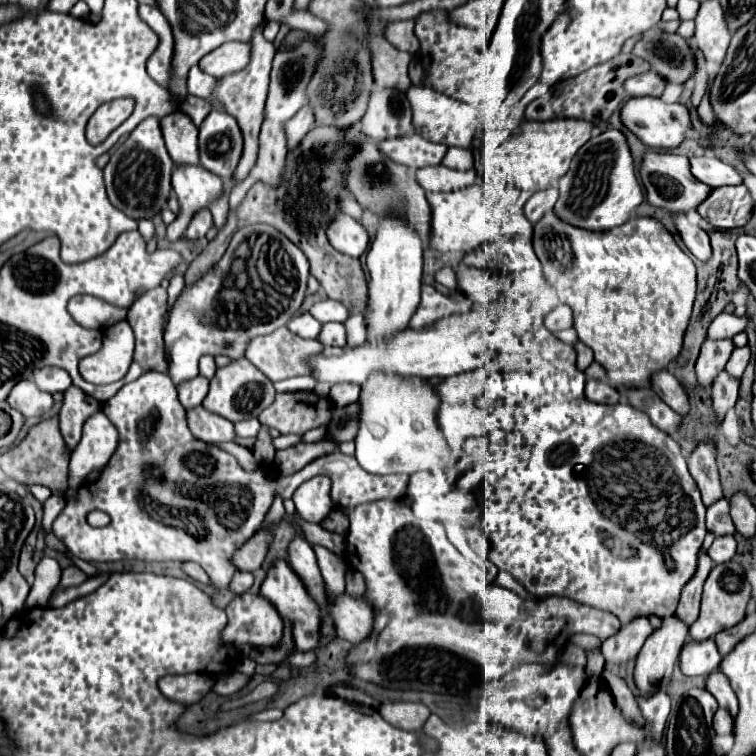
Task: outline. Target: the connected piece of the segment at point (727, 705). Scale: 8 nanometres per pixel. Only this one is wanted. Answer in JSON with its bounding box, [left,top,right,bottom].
[707,669,739,719]

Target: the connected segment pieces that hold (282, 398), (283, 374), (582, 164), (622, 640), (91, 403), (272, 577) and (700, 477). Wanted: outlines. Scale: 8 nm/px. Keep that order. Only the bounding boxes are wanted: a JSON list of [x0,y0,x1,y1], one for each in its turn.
[[259,391,331,435],[245,327,323,381],[555,129,643,231],[601,617,653,665],[59,385,102,449],[261,561,321,651],[687,441,723,505]]

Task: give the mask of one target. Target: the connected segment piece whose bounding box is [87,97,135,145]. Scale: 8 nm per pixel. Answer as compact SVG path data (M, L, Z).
M133 97L113 99L101 105L87 123L87 141L91 145L99 145L103 139L109 137L111 131L115 131L133 113L133 109L135 109Z

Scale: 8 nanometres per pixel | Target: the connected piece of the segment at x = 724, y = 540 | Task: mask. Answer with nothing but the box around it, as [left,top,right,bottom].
[707,535,737,563]

